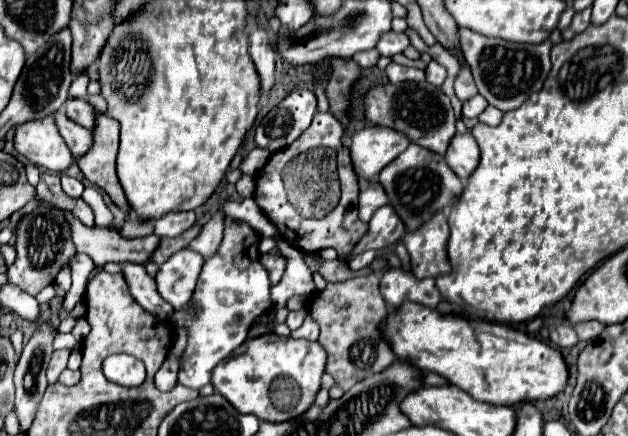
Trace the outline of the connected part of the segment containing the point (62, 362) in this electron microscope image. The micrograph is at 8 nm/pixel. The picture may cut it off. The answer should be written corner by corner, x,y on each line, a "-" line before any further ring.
55,350
53,352
49,368
47,368
47,380
49,380
49,384
55,384
57,378
59,378
59,374
67,368
69,354
71,354
71,350

